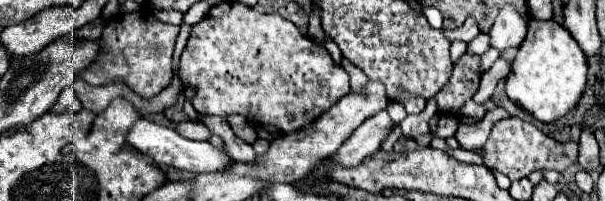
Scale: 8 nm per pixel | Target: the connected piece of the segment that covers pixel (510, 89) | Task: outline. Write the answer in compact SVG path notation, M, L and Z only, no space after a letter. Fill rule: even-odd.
M529 20L529 32L513 58L513 72L507 76L507 96L523 106L539 122L555 122L569 114L585 92L587 58L569 32L555 20Z

